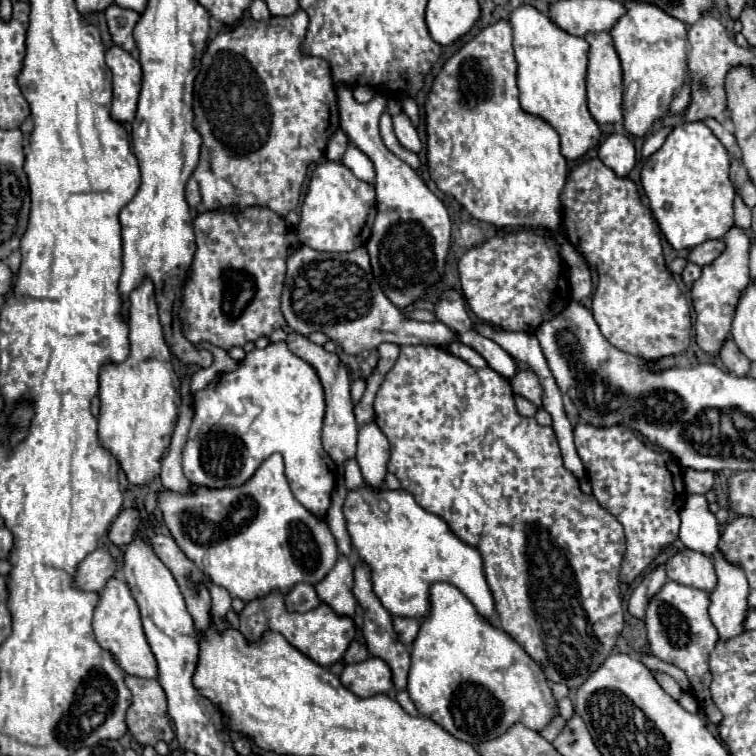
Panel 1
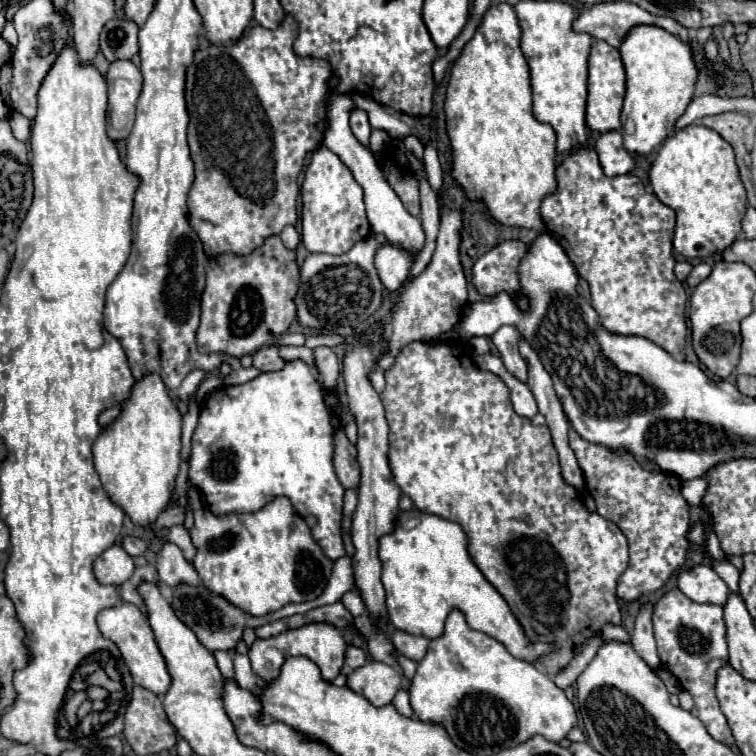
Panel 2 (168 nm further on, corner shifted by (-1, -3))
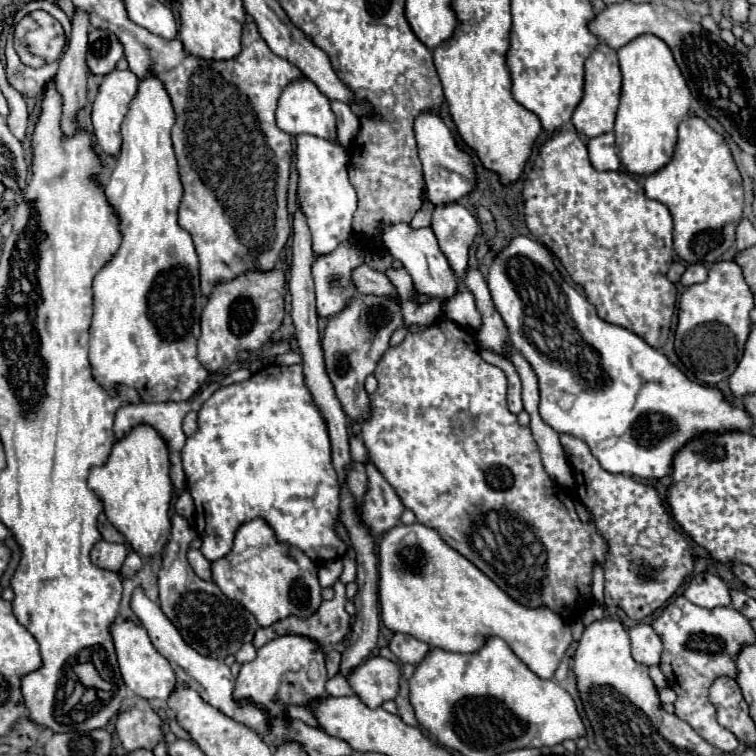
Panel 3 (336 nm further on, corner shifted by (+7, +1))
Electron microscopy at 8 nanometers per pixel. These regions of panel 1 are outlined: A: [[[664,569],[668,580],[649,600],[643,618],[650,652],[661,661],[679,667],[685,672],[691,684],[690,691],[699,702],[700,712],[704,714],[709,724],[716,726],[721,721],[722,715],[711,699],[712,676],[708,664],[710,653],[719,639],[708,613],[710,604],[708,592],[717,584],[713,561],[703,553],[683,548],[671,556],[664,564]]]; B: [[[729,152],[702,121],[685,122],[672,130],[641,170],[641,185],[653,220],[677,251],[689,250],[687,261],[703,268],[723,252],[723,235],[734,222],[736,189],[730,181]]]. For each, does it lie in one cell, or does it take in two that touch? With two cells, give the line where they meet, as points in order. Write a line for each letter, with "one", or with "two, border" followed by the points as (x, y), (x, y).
A: two, border (668, 580), (701, 588), (707, 592)
B: two, border (721, 239), (704, 240), (689, 250)

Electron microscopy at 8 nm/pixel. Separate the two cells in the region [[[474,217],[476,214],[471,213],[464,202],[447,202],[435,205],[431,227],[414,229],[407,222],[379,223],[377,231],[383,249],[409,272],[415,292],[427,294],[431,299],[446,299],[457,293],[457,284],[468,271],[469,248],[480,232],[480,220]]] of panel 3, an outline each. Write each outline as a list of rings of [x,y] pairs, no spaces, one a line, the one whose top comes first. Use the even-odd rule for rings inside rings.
[[[462,201],[435,205],[431,217],[431,227],[440,251],[459,278],[468,271],[469,248],[480,232],[480,220],[474,217],[476,214],[471,213]]]
[[[407,222],[379,223],[377,231],[382,241],[383,249],[386,249],[393,259],[401,262],[402,267],[409,272],[415,292],[427,294],[431,299],[451,298],[457,293],[457,284],[460,278],[452,272],[446,256],[440,251],[438,240],[436,240],[432,227],[414,229]]]

